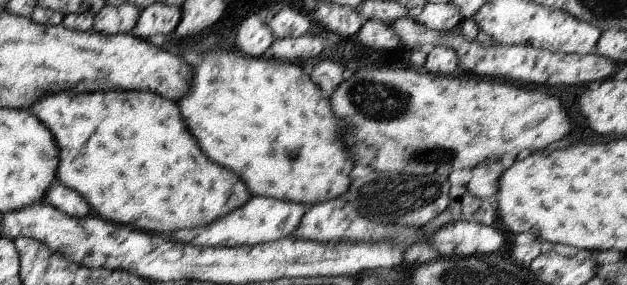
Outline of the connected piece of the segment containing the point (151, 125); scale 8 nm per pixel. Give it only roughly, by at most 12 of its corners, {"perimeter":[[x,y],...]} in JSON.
{"perimeter":[[41,96],[55,182],[91,214],[172,234],[251,197],[175,102]]}

